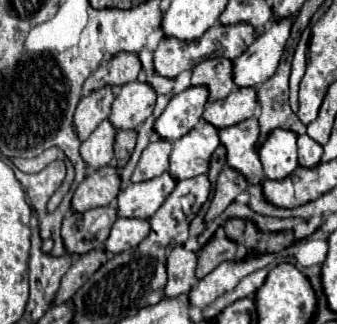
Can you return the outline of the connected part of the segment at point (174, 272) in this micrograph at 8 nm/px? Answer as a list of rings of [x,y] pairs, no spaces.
[[[176,243],[168,253],[168,285],[164,289],[166,297],[178,297],[182,293],[188,293],[194,283],[198,283],[196,277],[196,263],[198,255],[194,251],[188,251],[182,243]]]

